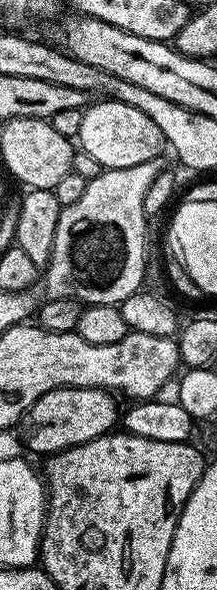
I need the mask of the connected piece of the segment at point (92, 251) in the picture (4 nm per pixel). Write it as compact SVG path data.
M161 160L148 163L136 163L136 167L123 169L107 169L96 179L86 182L84 195L76 199L76 203L63 208L60 219L56 223L56 235L50 252L50 262L44 267L40 277L40 285L46 288L45 296L70 297L73 301L86 305L121 306L128 295L139 292L146 280L146 223L144 211L144 195L148 195L148 187L163 172Z

